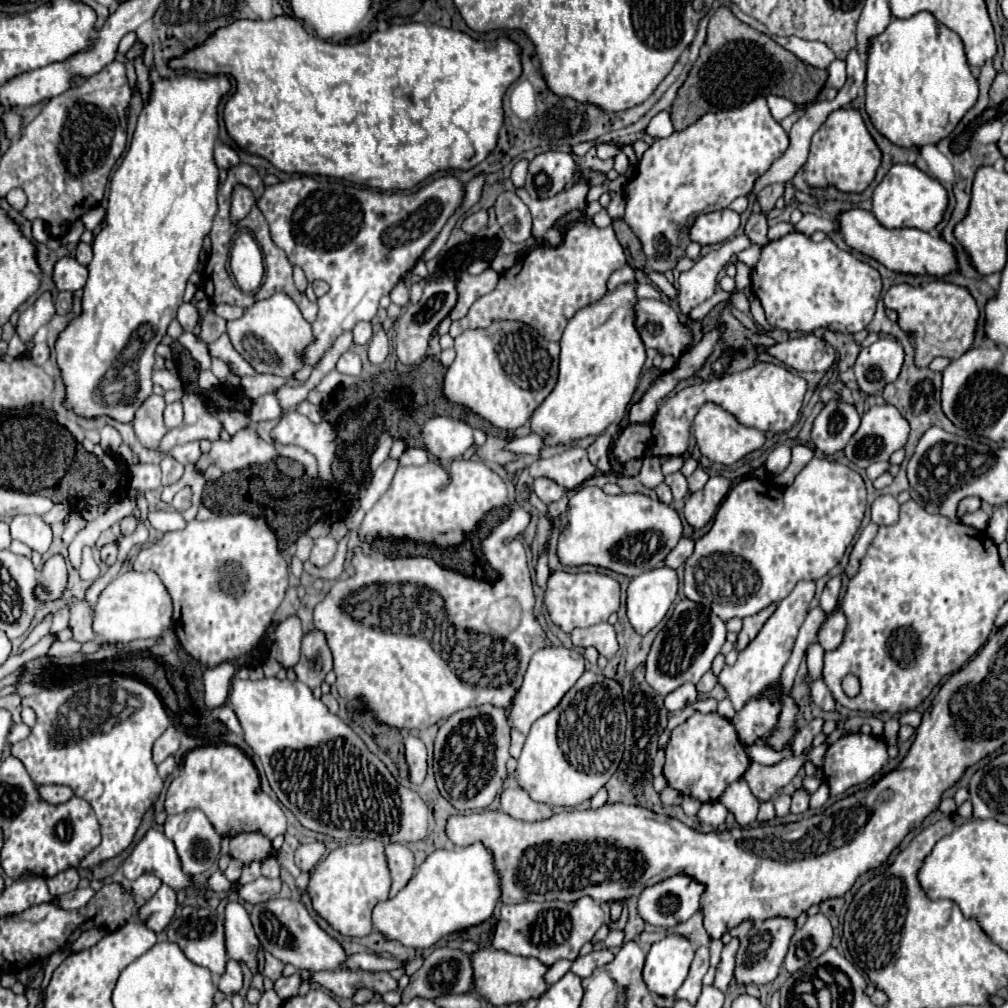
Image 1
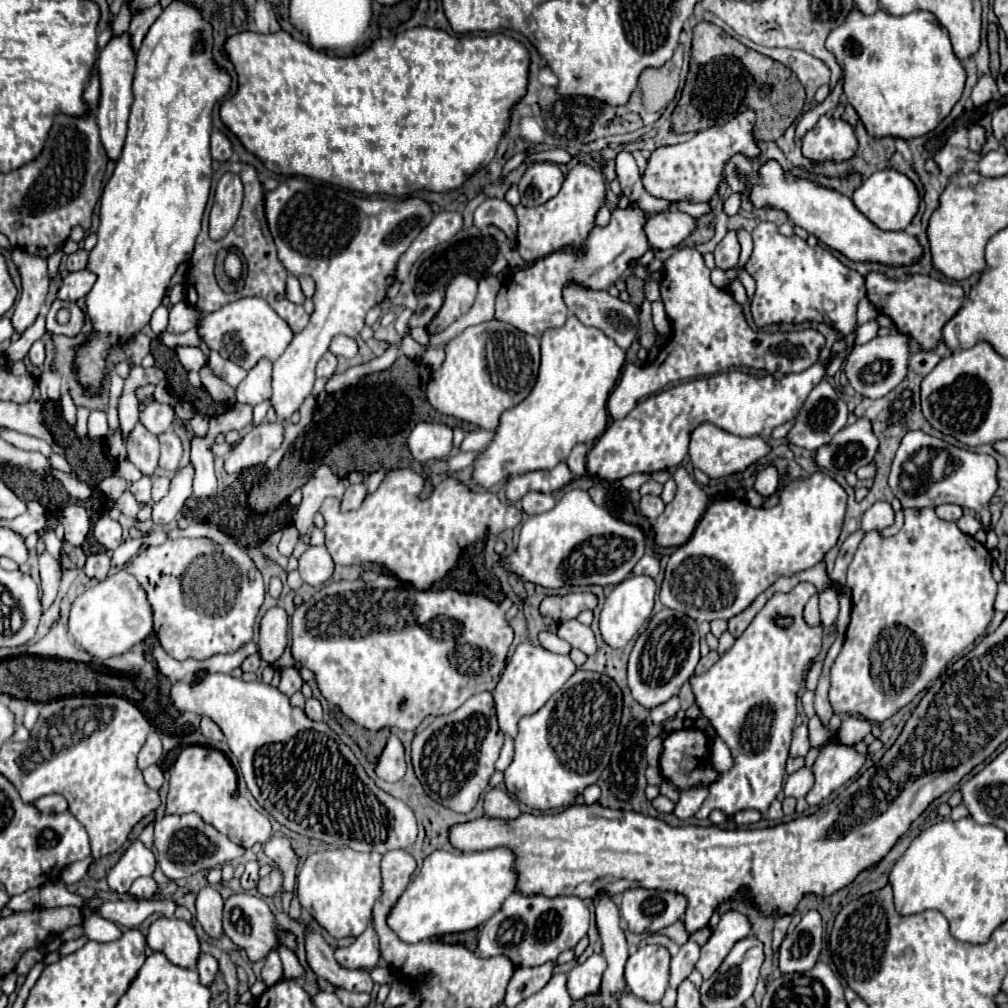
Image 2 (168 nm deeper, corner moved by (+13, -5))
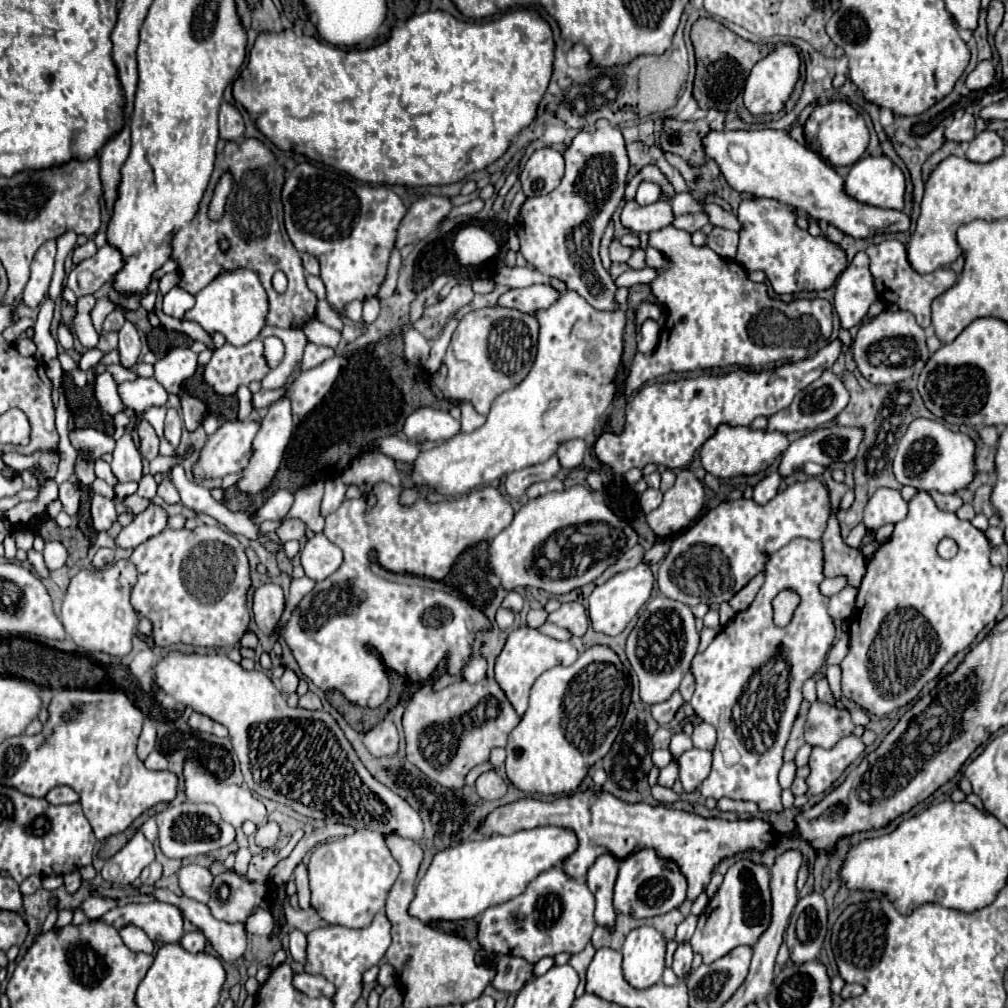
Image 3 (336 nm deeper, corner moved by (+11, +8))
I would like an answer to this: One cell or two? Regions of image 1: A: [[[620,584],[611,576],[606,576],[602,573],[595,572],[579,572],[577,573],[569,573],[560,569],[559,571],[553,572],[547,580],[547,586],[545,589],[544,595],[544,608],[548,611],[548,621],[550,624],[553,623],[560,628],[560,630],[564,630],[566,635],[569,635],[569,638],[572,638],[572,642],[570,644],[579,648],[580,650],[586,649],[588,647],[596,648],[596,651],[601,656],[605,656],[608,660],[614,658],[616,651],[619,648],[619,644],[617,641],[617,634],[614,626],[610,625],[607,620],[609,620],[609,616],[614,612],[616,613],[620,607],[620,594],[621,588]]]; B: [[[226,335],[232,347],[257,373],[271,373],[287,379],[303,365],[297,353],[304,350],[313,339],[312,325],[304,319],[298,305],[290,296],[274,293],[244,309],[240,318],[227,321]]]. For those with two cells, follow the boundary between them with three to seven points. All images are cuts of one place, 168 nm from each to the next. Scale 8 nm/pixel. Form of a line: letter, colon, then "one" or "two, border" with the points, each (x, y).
A: two, border (607, 621), (599, 621), (591, 625), (576, 627), (568, 634)
B: one

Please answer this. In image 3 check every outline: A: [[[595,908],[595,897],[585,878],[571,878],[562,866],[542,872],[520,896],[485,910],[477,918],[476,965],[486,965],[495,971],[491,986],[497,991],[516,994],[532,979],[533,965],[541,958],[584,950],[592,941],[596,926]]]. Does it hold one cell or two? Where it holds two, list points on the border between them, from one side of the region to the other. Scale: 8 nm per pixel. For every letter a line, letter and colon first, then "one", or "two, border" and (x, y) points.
A: two, border (477, 944), (489, 950), (499, 951), (502, 954), (518, 956), (532, 965)

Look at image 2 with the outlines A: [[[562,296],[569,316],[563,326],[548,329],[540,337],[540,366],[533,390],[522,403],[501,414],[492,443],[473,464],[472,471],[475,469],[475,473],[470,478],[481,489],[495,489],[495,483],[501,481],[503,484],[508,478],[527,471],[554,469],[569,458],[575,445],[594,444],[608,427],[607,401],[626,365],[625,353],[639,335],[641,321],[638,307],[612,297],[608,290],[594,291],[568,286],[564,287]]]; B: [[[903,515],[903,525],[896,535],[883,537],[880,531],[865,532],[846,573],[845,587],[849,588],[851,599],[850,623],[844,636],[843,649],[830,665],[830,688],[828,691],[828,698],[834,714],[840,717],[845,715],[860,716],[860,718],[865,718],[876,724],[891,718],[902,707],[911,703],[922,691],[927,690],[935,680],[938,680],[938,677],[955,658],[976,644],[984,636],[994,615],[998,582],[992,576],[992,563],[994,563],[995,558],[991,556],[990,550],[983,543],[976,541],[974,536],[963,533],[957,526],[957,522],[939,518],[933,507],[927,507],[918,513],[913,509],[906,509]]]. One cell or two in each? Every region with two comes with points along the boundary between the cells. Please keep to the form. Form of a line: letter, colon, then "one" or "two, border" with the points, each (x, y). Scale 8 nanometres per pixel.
A: two, border (569, 315), (572, 313), (586, 325), (600, 328), (625, 352)
B: one

